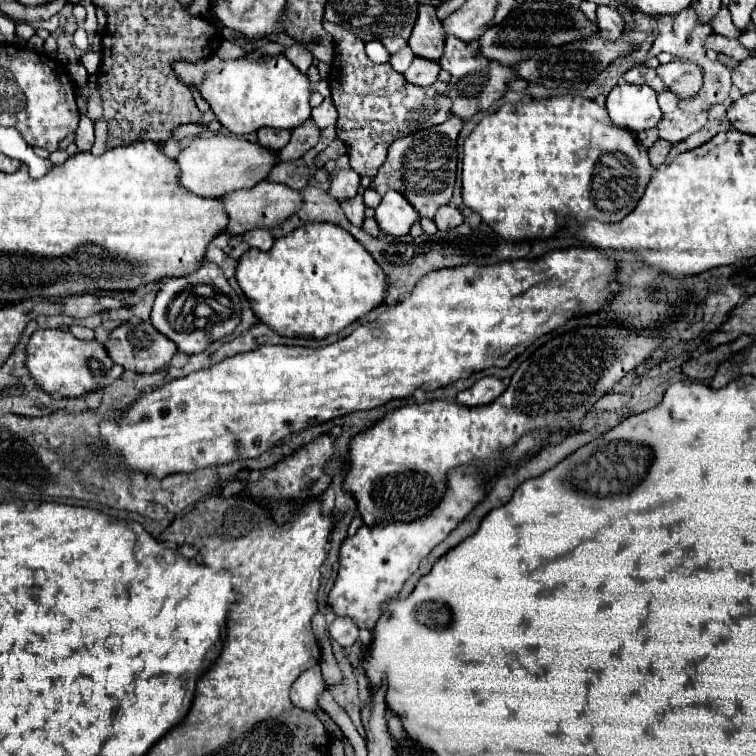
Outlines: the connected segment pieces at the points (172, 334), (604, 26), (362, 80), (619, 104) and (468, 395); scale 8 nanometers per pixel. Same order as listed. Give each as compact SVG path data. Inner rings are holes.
M203 263L203 267L187 277L173 277L165 279L157 291L155 305L151 311L151 323L153 327L177 343L181 353L193 355L205 351L211 343L219 341L225 335L231 335L235 327L241 323L241 299L231 289L227 279L223 277L223 271L215 265L215 281L211 281L209 263ZM197 285L211 285L213 297L195 295Z
M611 5L597 7L597 25L599 25L599 37L611 39L611 41L617 41L625 27L621 13Z
M323 21L325 31L335 41L335 59L331 63L331 99L339 111L337 139L349 149L349 165L361 177L375 177L385 161L385 153L391 141L407 137L415 131L439 125L451 115L451 99L433 91L431 87L419 87L405 81L389 63L377 65L365 55L365 43L347 33L339 25Z
M621 83L607 97L607 111L615 125L641 133L651 129L661 119L657 93L647 85Z
M483 377L471 389L457 395L457 403L463 407L481 407L495 401L505 391L505 383L497 377Z

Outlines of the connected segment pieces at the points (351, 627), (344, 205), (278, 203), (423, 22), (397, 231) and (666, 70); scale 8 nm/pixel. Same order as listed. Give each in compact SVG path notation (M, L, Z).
M335 617L335 621L331 623L331 637L341 647L349 647L349 645L353 645L357 641L359 629L349 617Z
M357 195L357 197L353 197L353 199L347 199L347 201L341 201L341 209L345 211L347 219L349 219L353 225L357 225L357 227L363 225L365 205L363 205L363 197L361 197L361 195Z
M261 181L251 189L245 191L233 191L229 195L225 195L223 205L225 211L229 215L229 235L243 235L251 229L257 227L265 227L265 229L273 229L275 225L279 225L279 221L285 221L285 217L291 217L291 213L295 213L295 209L299 209L299 205L303 203L303 197L299 197L301 191L295 191L287 185L281 183L271 183L271 181Z
M419 5L419 17L409 37L409 47L415 55L439 61L443 55L443 27L435 15L433 5Z
M389 191L383 197L381 205L375 209L375 219L381 231L385 231L387 235L401 237L409 233L415 221L419 221L419 215L415 213L413 205L401 193Z
M675 59L667 65L659 65L657 75L663 79L663 83L671 93L675 93L679 99L685 101L691 101L703 85L701 67L687 59Z

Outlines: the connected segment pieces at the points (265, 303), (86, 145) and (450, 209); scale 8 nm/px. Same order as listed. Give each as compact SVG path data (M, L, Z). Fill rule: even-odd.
M307 223L301 229L295 229L289 237L277 239L269 253L249 249L239 259L235 275L253 313L283 337L325 339L327 335L349 327L361 315L381 305L387 297L387 277L383 269L351 233L333 223Z
M87 115L81 117L79 121L79 127L75 131L75 145L77 145L77 151L89 151L93 147L93 141L95 141L95 135L93 135L93 123Z
M443 205L437 211L433 221L439 227L439 231L449 231L449 229L455 229L455 227L459 227L463 223L463 215L453 205Z

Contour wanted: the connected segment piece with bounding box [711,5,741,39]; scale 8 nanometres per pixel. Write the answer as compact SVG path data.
M721 5L721 9L719 9L719 13L715 15L711 27L713 27L715 33L725 35L725 37L729 37L729 39L737 39L737 37L741 35L739 29L735 29L735 25L733 25L733 21L731 21L731 15L729 15L729 9L727 9L725 5Z

